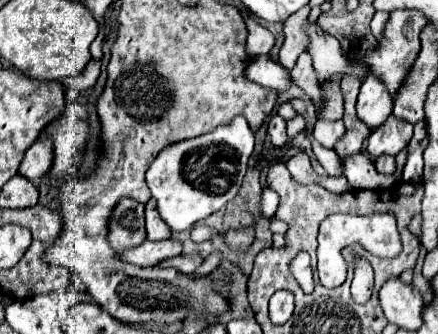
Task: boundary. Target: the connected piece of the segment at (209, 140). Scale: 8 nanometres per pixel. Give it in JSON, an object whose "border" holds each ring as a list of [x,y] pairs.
{"border":[[[235,117],[231,125],[217,127],[215,131],[193,139],[171,143],[157,155],[147,169],[147,185],[157,201],[161,219],[171,227],[171,231],[191,229],[193,223],[219,211],[237,195],[253,145],[255,137],[247,119]]]}

